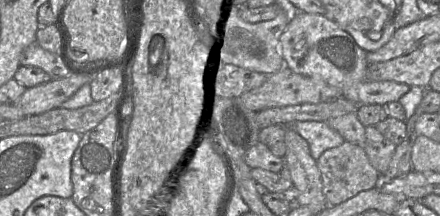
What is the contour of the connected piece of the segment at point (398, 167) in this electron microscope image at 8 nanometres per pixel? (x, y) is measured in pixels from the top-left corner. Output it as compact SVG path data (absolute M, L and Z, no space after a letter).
M419 105L414 115L410 119L406 120L406 138L401 144L397 145L387 171L385 172L385 174L381 175L383 177L383 180L392 180L396 177L405 175L408 172L413 171L411 154L413 145L418 136L415 131L415 123L422 113L424 112Z

